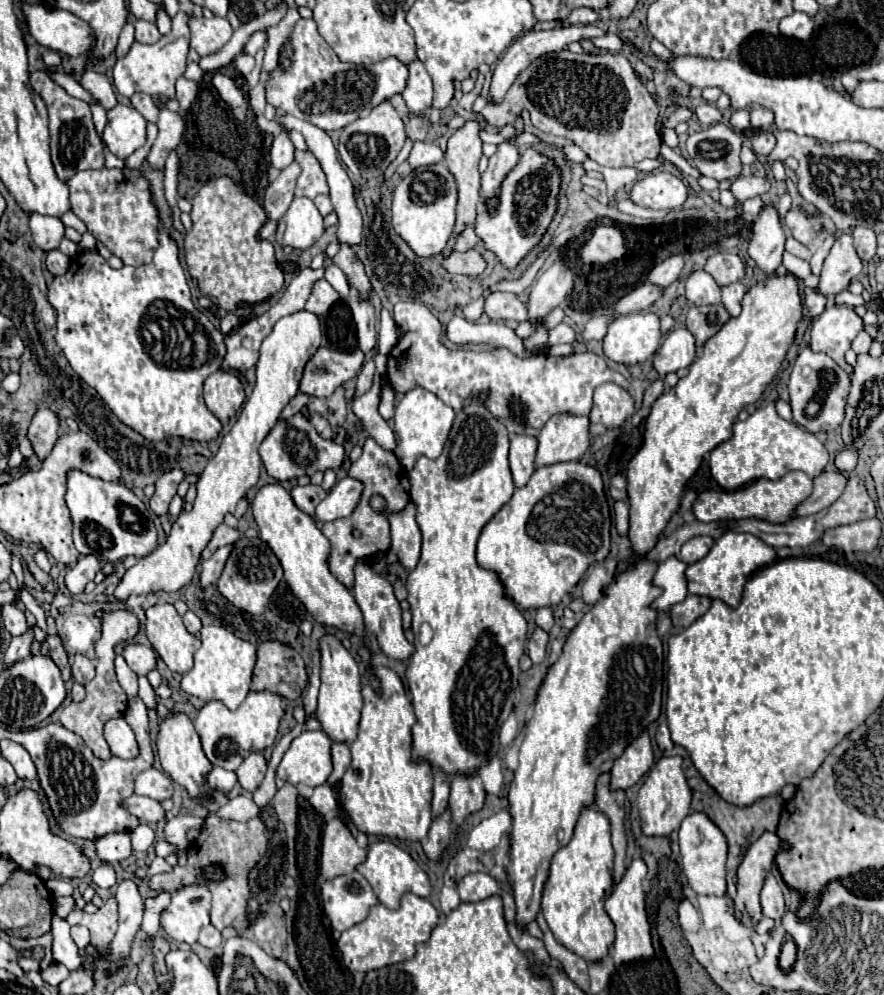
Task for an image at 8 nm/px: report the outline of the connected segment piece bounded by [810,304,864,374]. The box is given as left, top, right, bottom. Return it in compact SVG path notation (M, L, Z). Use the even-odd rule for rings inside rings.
M828 306L824 314L812 324L812 350L826 352L842 370L852 374L844 352L850 348L856 334L864 330L862 318L850 306Z

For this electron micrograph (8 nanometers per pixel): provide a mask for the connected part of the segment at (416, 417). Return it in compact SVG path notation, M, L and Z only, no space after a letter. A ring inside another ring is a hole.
M420 386L408 390L398 400L396 414L394 414L394 432L398 436L398 446L396 446L394 454L398 456L400 464L406 470L412 470L414 462L420 456L438 458L442 454L442 448L444 448L446 438L448 438L452 422L454 422L454 410L450 406L446 406L436 394L420 388Z

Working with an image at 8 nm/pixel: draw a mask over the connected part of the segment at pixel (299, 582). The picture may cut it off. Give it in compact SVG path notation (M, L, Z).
M280 484L262 486L256 492L250 508L258 524L260 538L272 548L272 552L280 560L284 568L284 580L288 582L294 596L306 606L306 610L326 626L338 626L352 634L362 634L364 624L360 608L356 606L352 592L330 574L328 570L330 542L320 532L314 518L298 510L290 492L286 492Z

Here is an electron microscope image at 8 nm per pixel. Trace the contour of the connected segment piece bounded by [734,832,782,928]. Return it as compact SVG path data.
M764 832L744 854L744 860L738 868L738 896L736 916L748 928L754 928L762 918L760 908L760 890L774 864L774 856L780 850L780 838L774 832Z

